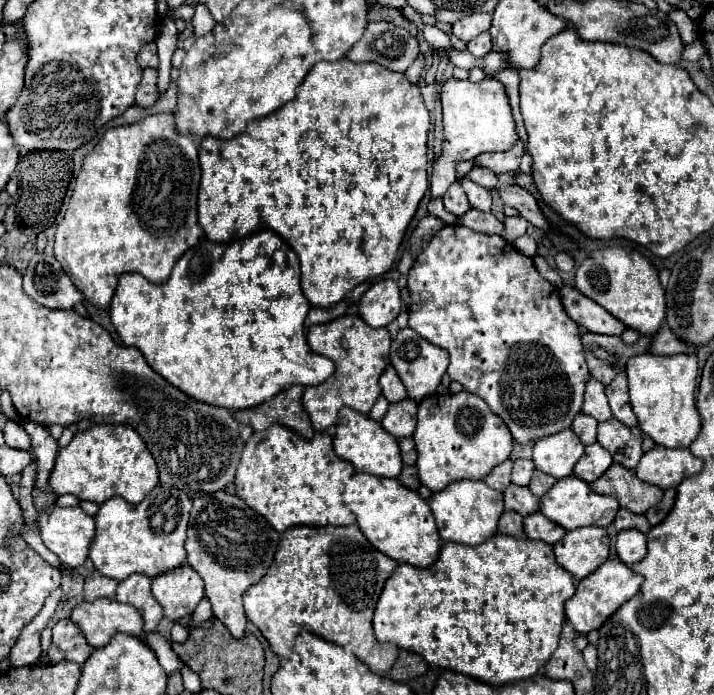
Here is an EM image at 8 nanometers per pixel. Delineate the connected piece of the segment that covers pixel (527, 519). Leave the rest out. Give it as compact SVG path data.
M536 512L536 514L524 516L524 534L526 538L532 538L532 540L556 544L566 534L566 530L554 524L552 520L548 520L544 514Z

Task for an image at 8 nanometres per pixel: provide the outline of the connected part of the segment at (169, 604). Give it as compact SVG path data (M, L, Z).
M184 564L152 578L152 594L162 604L164 616L176 622L182 616L192 614L202 600L204 580L190 564Z

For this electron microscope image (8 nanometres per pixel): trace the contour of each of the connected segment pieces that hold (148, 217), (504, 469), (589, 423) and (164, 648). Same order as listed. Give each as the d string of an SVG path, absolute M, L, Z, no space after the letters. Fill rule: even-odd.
M174 112L108 128L88 152L66 216L56 230L54 256L84 298L108 308L122 272L140 272L154 284L170 278L176 260L204 240L196 220L200 164L196 140L176 130Z
M506 460L506 462L494 466L492 472L484 478L484 482L486 482L490 488L494 488L494 490L504 492L506 486L510 484L510 470L512 470L512 460Z
M580 412L580 414L574 418L572 430L578 434L578 438L580 438L584 444L592 444L592 442L596 442L596 426L598 426L598 422L596 422L592 416Z
M154 630L154 632L148 632L148 634L146 634L146 644L154 650L160 666L162 666L168 674L180 672L180 668L182 668L184 664L180 662L180 658L174 654L170 642L168 642L160 632L156 632L156 630Z

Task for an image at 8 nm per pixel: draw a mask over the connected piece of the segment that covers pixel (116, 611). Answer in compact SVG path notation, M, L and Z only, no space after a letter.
M108 598L78 604L72 610L70 620L80 626L88 644L94 648L104 648L116 634L132 634L136 638L144 634L138 610Z

